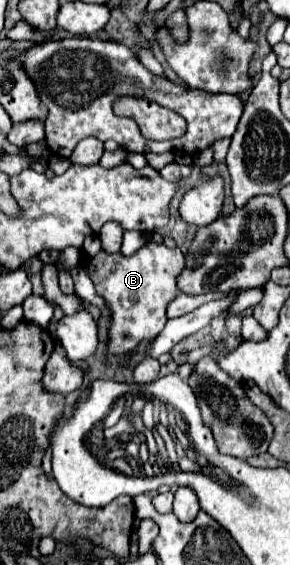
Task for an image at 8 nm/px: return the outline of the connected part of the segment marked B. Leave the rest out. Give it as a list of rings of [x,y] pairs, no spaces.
[[[149,241],[135,255],[123,257],[99,253],[93,259],[85,261],[89,277],[95,283],[95,291],[105,299],[105,305],[111,313],[107,357],[125,357],[133,355],[141,343],[151,345],[155,337],[163,331],[167,323],[167,303],[175,297],[175,275],[183,269],[183,253],[179,247],[165,247],[161,243]]]

